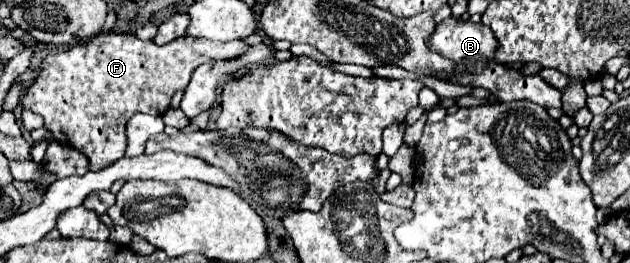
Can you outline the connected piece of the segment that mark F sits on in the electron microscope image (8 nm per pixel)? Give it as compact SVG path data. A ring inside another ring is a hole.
M110 33L98 35L86 43L80 43L68 51L48 55L42 61L34 85L22 99L22 107L44 117L44 127L52 133L58 143L72 145L82 151L90 161L90 171L100 171L110 163L124 157L126 151L126 123L136 113L162 115L172 95L178 89L186 89L192 71L206 61L220 61L242 55L248 49L244 41L208 41L198 37L180 37L166 45L156 45L152 41L142 41L134 33Z

